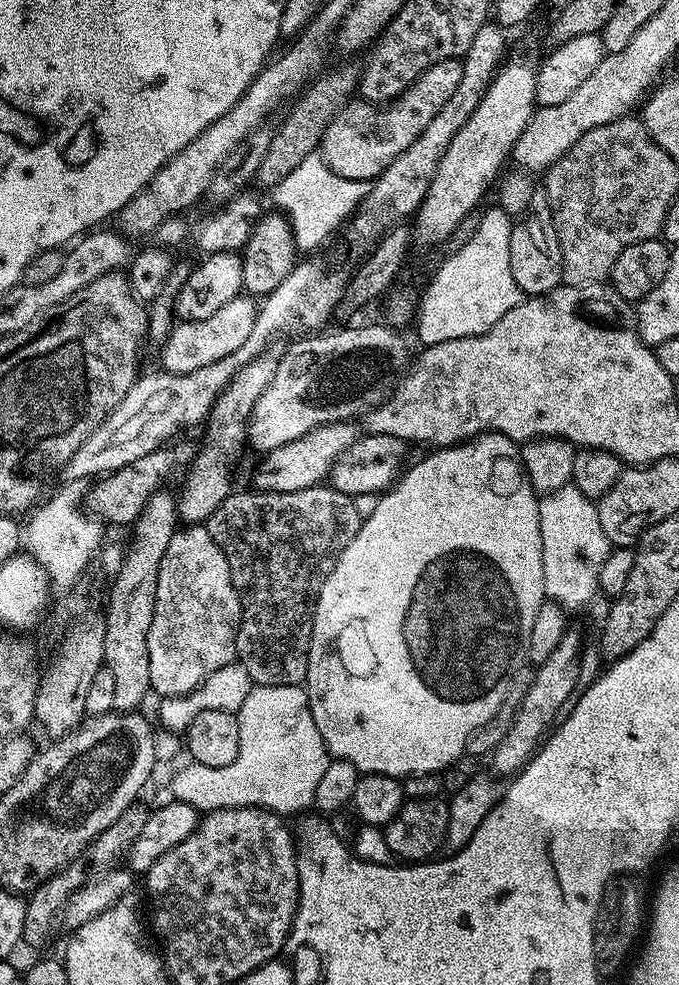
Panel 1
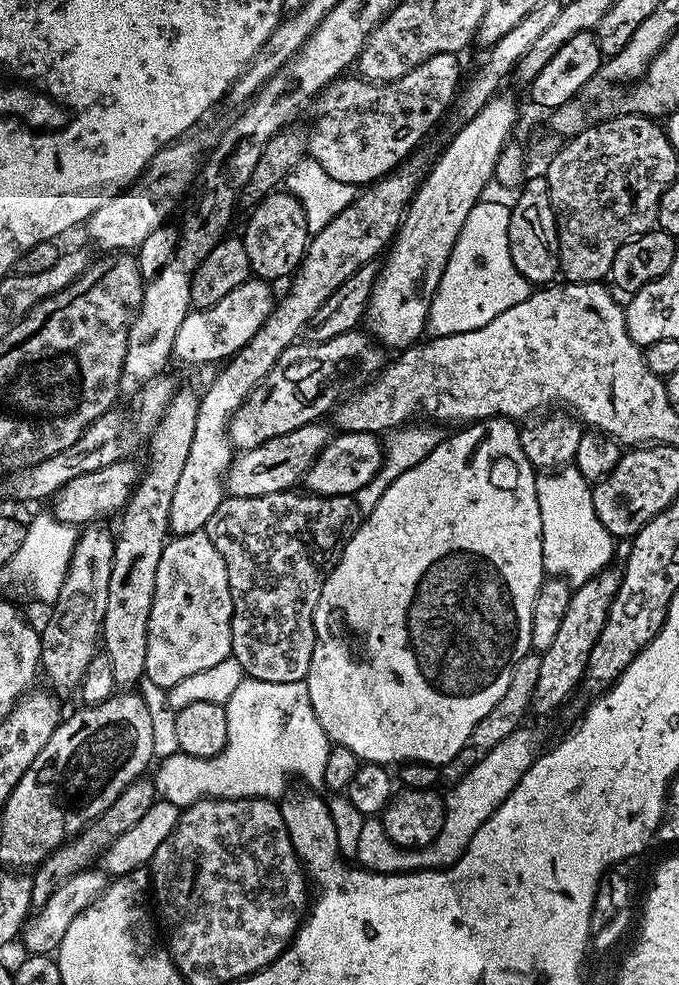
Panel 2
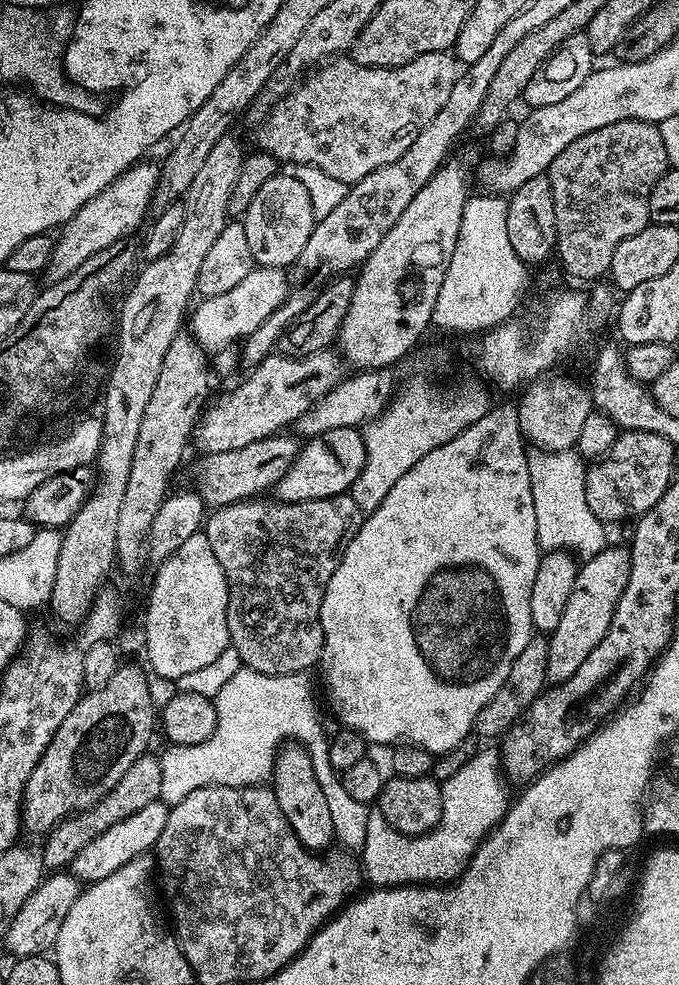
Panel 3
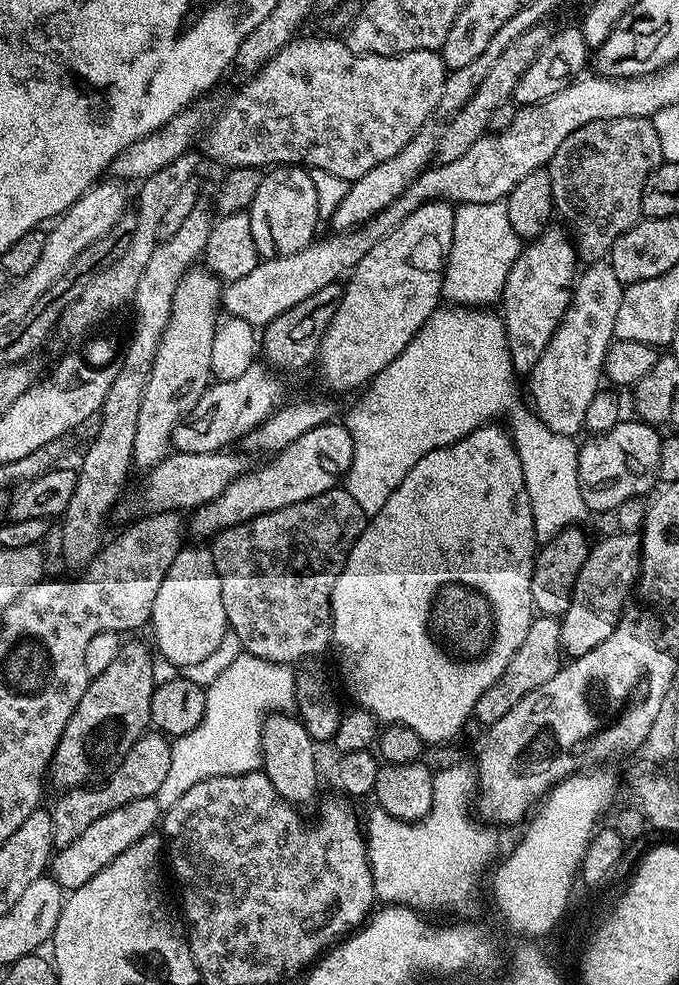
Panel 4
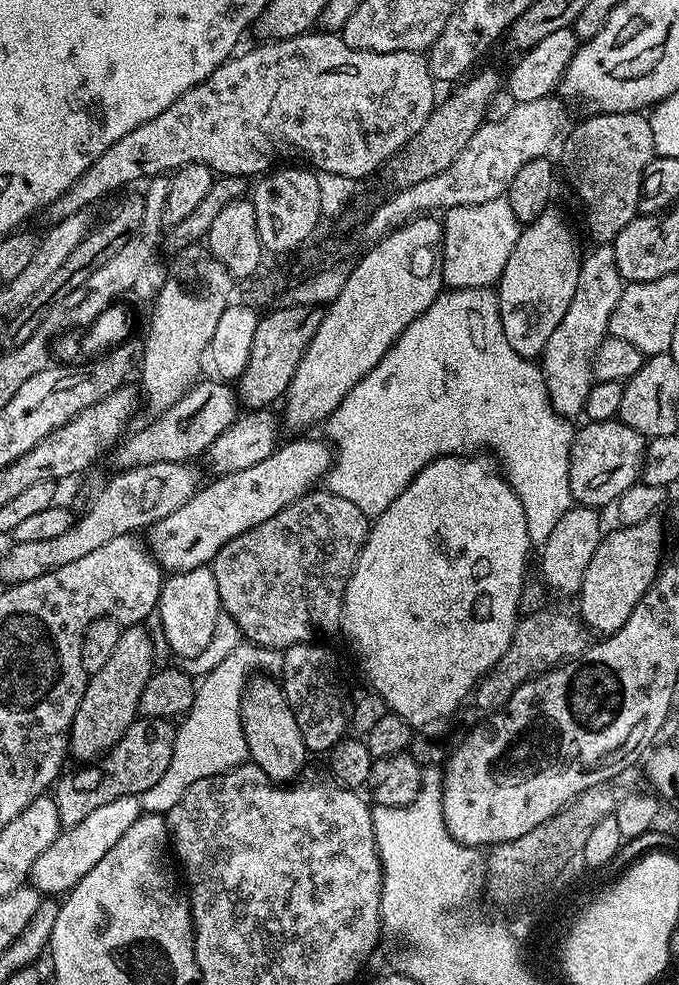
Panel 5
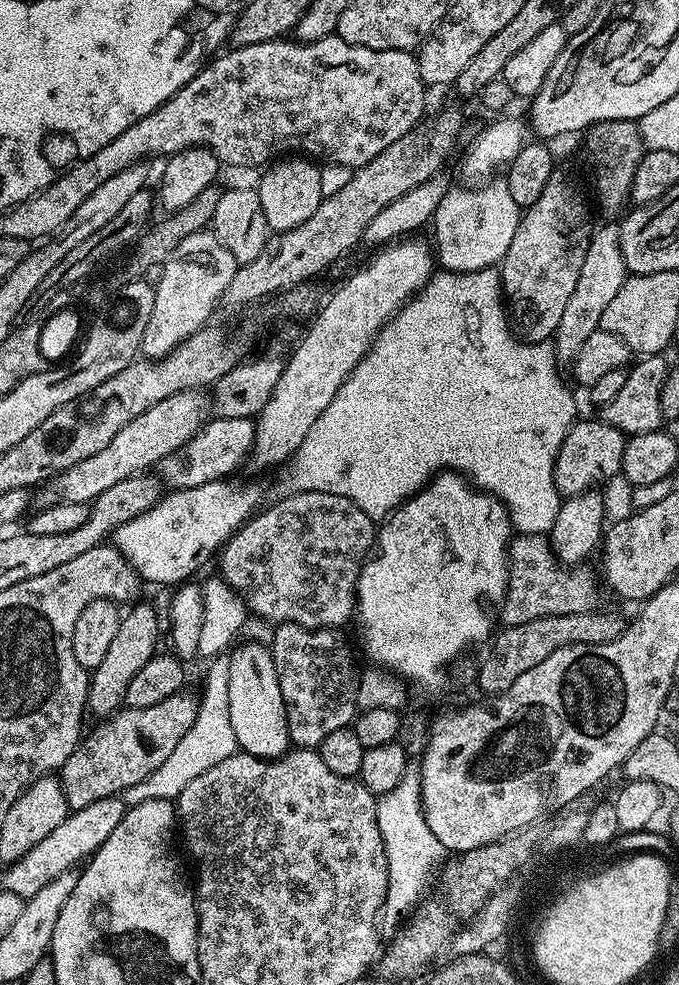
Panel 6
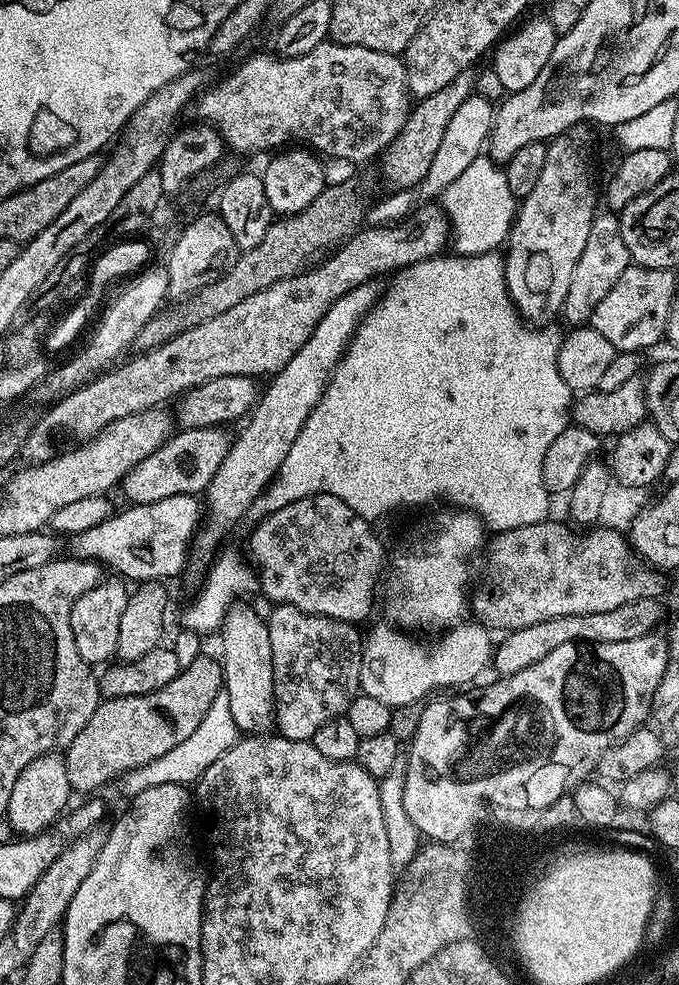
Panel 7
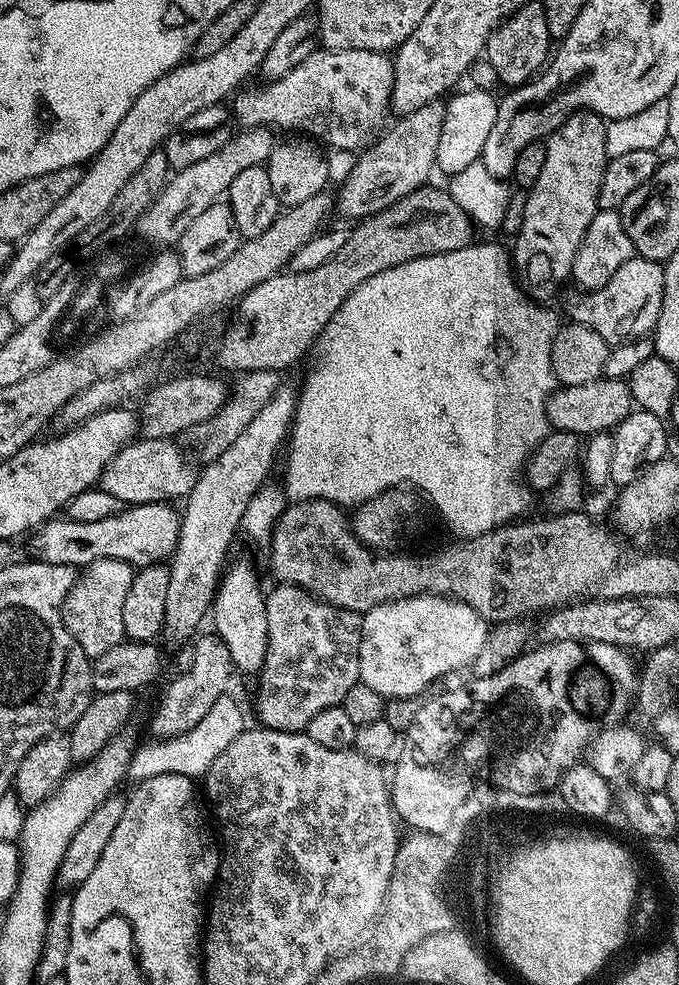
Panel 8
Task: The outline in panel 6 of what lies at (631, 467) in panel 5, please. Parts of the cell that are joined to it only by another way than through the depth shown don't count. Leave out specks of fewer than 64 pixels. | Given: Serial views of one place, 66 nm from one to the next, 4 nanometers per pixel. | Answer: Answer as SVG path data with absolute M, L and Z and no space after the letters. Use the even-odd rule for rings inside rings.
M577 419L566 434L554 462L554 486L561 497L580 496L583 492L593 491L596 484L604 484L611 476L621 475L622 454L626 437L614 426L605 424L603 419Z

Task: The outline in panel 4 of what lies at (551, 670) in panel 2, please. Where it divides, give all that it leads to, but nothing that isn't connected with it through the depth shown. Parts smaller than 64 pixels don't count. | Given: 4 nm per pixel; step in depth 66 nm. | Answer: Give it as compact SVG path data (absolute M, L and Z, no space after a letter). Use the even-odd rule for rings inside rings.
M613 531L613 536L604 536L600 541L593 543L588 549L586 562L582 562L582 570L578 573L578 578L574 582L574 590L570 598L570 606L566 614L559 617L560 622L560 647L563 655L568 658L575 658L582 654L590 654L594 646L606 642L610 634L620 621L620 614L624 611L633 595L636 582L640 579L640 538L634 533L624 533Z

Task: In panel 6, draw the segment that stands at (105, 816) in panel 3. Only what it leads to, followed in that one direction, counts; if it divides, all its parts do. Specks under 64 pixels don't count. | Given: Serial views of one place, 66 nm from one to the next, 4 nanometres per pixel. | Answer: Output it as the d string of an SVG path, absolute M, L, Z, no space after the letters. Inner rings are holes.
M181 690L166 698L166 702L158 702L158 706L121 707L115 716L101 723L101 728L89 731L58 772L69 809L77 812L82 806L90 806L90 802L98 802L98 798L120 796L130 786L150 778L174 754L174 746L186 738L186 730L194 726L199 709L199 699L188 690Z

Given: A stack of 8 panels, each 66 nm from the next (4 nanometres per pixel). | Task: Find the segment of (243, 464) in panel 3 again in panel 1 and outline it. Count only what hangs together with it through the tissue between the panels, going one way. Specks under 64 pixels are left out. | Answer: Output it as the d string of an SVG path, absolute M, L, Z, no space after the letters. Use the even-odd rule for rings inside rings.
M346 420L318 426L310 430L310 434L286 442L286 446L263 453L261 460L264 461L256 468L255 487L262 492L293 492L323 485L331 477L332 468L340 461L340 456L346 454L361 435L361 429Z

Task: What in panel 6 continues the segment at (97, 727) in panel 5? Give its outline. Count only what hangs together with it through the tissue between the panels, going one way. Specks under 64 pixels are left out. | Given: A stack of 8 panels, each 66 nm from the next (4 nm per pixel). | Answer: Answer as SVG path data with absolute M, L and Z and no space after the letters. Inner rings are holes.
M135 603L129 612L125 611L120 618L118 634L114 634L114 642L110 651L98 662L96 668L91 669L88 685L87 711L99 718L111 718L120 711L125 703L126 686L134 678L152 656L157 655L156 643L160 640L160 616L148 604Z

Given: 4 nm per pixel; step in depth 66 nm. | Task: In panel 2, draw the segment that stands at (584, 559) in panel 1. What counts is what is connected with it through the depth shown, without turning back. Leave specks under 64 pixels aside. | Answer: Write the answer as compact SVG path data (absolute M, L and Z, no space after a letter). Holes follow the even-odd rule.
M574 466L557 468L537 479L538 510L542 514L542 554L544 570L549 577L562 580L569 586L590 582L590 578L609 567L612 561L614 538L598 522L594 510L592 484Z

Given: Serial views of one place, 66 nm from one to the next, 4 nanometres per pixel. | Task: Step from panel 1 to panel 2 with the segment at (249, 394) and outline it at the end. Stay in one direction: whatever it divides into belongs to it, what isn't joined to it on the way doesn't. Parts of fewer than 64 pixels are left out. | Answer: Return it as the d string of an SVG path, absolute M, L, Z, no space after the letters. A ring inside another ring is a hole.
M405 162L399 168L393 168L381 180L367 185L350 202L350 206L342 210L342 214L330 218L330 222L326 222L326 226L309 239L300 267L291 277L292 285L288 293L281 300L279 297L266 322L262 322L258 334L254 334L254 338L250 338L242 350L228 357L204 396L202 392L194 442L190 442L190 454L186 454L186 466L182 466L182 475L174 490L174 502L170 502L172 536L185 536L207 529L210 517L214 510L218 510L226 495L226 477L234 459L232 439L228 436L228 424L232 416L246 403L249 394L263 384L284 351L301 339L300 331L317 319L326 298L330 298L330 294L334 294L334 290L338 290L338 286L342 286L342 282L346 282L354 270L373 263L377 259L375 256L379 257L391 245L404 221L408 203L416 197L421 179L422 172L412 162Z

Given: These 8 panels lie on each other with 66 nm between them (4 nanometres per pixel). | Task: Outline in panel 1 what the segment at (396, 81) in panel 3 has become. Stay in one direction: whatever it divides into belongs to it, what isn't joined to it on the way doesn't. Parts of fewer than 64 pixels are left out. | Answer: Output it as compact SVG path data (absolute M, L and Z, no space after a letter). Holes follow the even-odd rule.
M459 59L439 60L427 68L401 96L381 106L363 98L356 98L345 105L326 126L325 134L318 147L319 155L334 174L351 180L375 181L430 126L438 110L446 106L446 101L454 94L462 79L462 63Z

